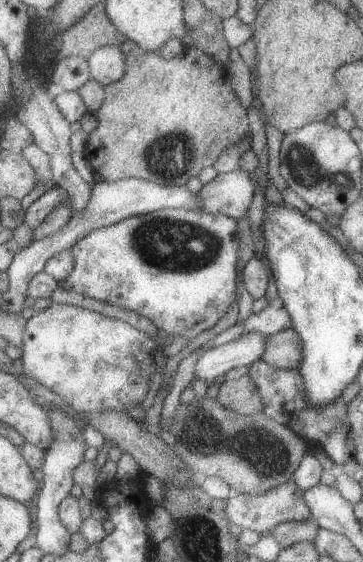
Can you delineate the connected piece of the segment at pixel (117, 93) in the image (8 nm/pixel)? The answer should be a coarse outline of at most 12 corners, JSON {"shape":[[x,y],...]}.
{"shape":[[127,39],[85,158],[185,187],[252,142],[227,67]]}

